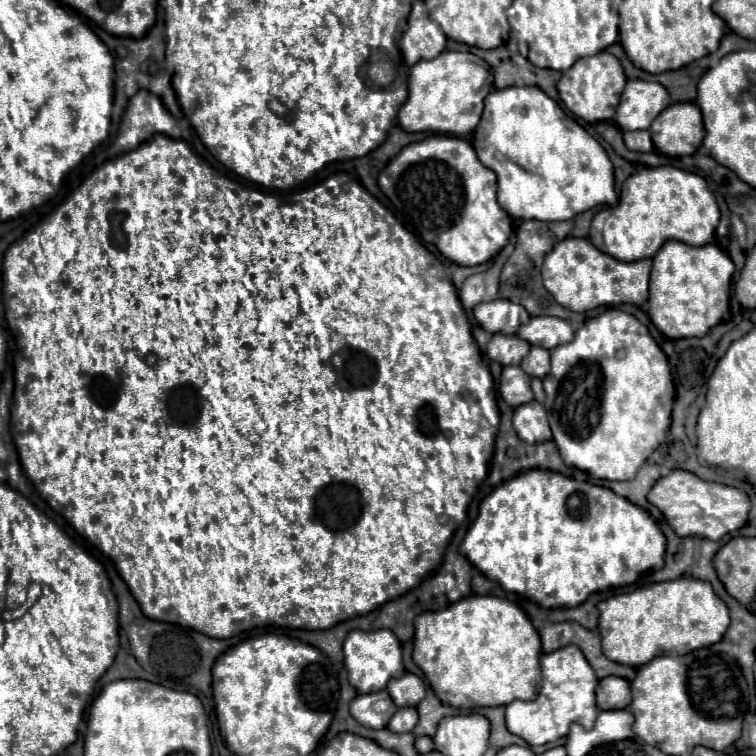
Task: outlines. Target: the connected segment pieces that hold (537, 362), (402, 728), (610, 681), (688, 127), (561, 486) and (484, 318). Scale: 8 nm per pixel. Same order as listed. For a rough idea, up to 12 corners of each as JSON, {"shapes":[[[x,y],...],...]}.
{"shapes":[[[532,347],[520,367],[530,377],[550,373],[550,351]],[[414,707],[398,709],[390,719],[392,733],[410,733],[418,723]],[[604,677],[596,689],[598,707],[626,709],[630,683]],[[672,103],[650,125],[654,147],[692,155],[706,131],[696,103]],[[530,469],[460,553],[544,609],[664,567],[648,511]],[[508,299],[482,303],[474,317],[488,333],[514,335],[522,307]]]}

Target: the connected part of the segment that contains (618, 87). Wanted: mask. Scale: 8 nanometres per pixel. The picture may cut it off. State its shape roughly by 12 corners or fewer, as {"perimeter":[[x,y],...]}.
{"perimeter":[[614,55],[578,59],[558,81],[568,111],[614,119],[626,75]]}

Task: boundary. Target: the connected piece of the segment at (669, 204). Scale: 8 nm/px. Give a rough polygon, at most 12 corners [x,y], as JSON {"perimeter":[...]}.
{"perimeter":[[644,167],[592,219],[596,249],[630,263],[668,239],[710,243],[720,221],[700,175]]}

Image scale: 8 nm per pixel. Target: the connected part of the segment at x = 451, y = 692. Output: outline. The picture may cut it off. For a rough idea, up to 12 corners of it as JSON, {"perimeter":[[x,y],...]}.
{"perimeter":[[508,599],[416,617],[414,663],[450,707],[538,695],[540,637]]}

